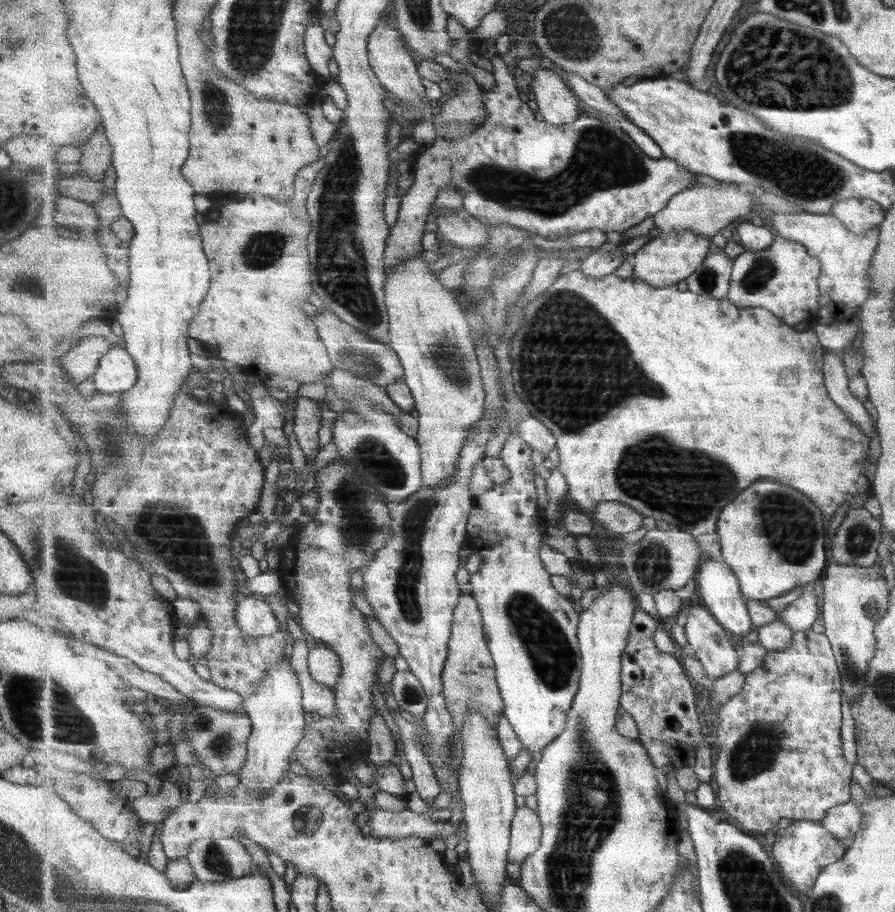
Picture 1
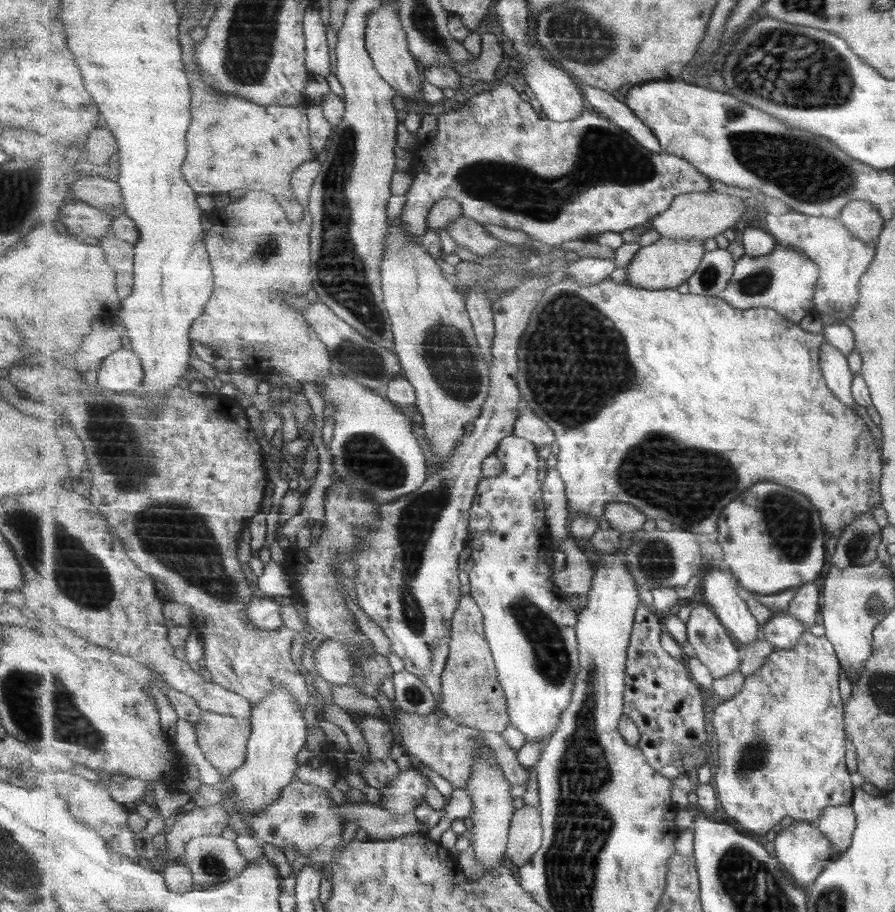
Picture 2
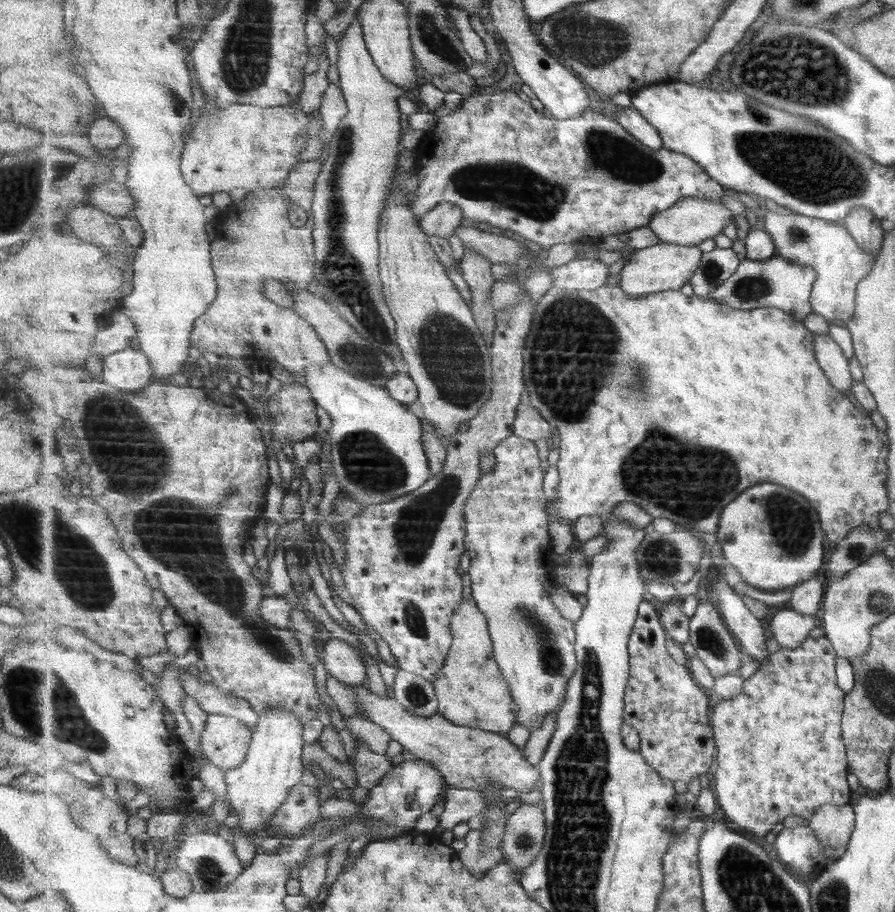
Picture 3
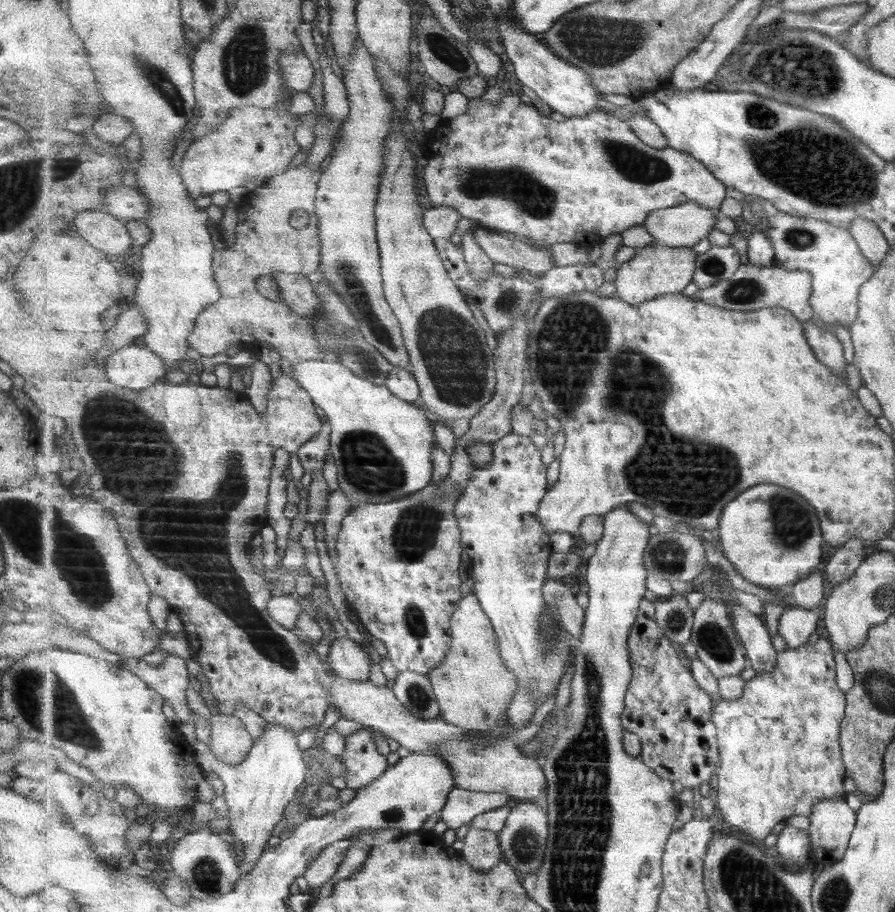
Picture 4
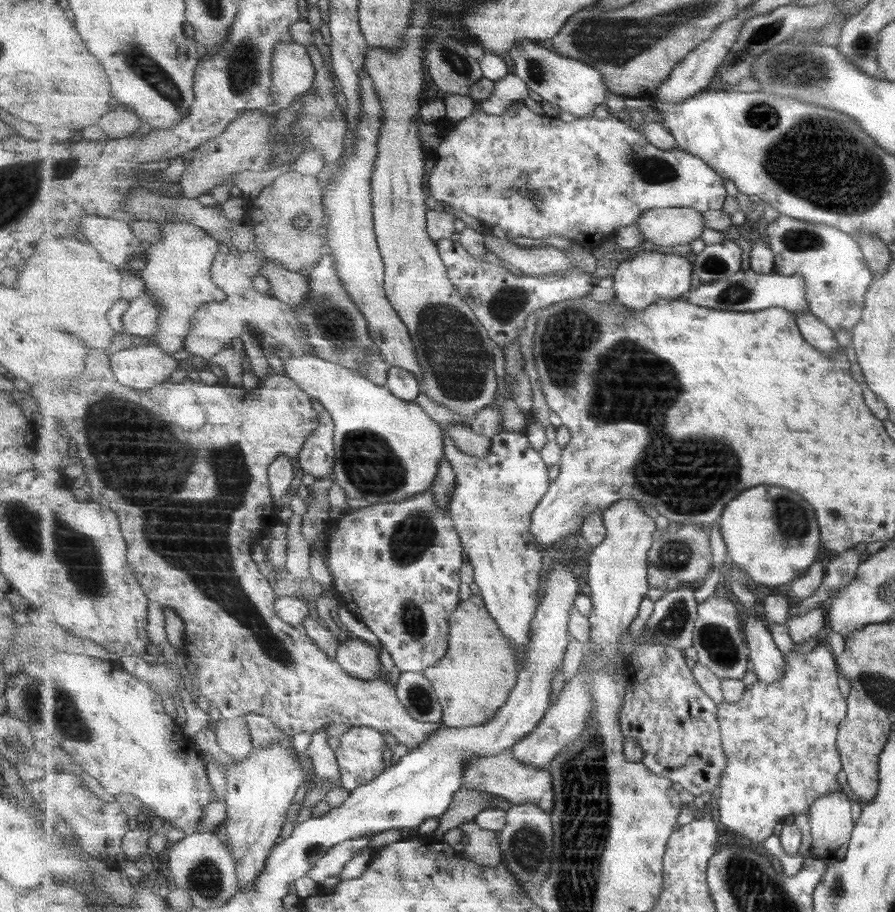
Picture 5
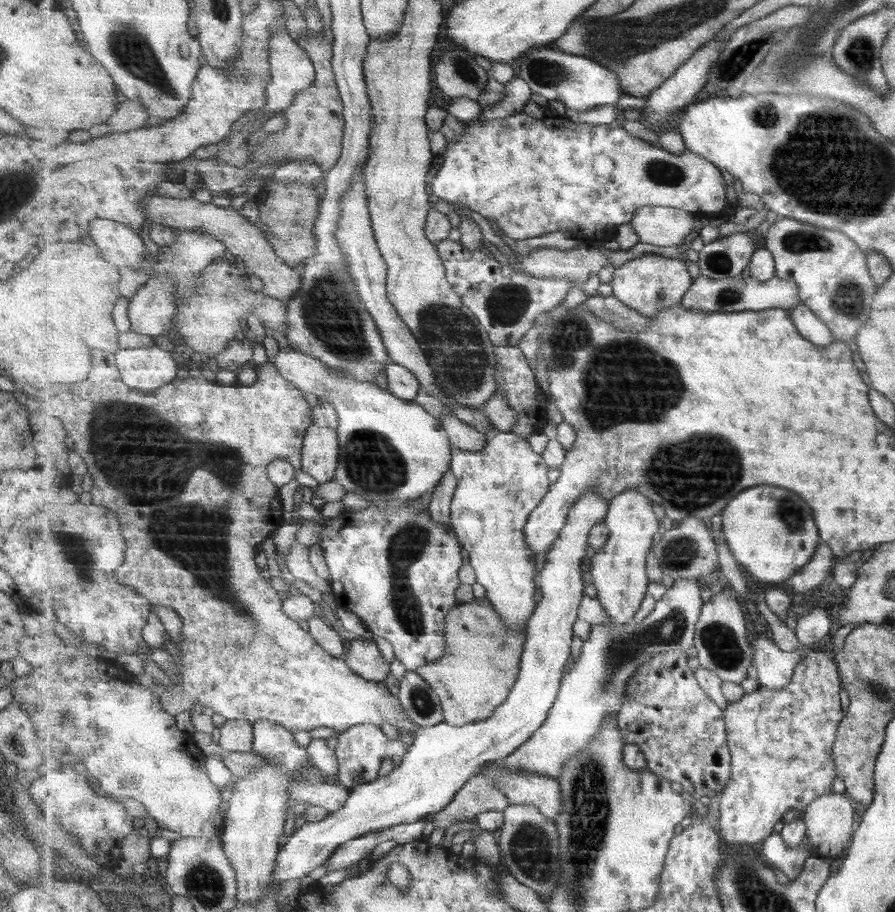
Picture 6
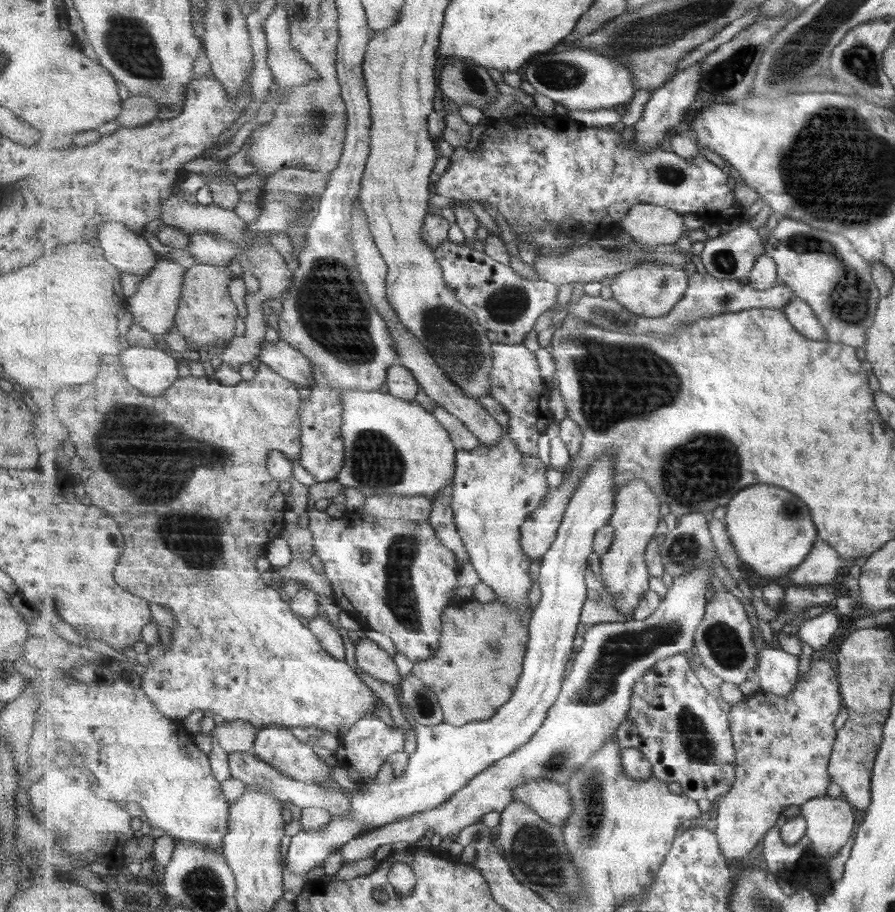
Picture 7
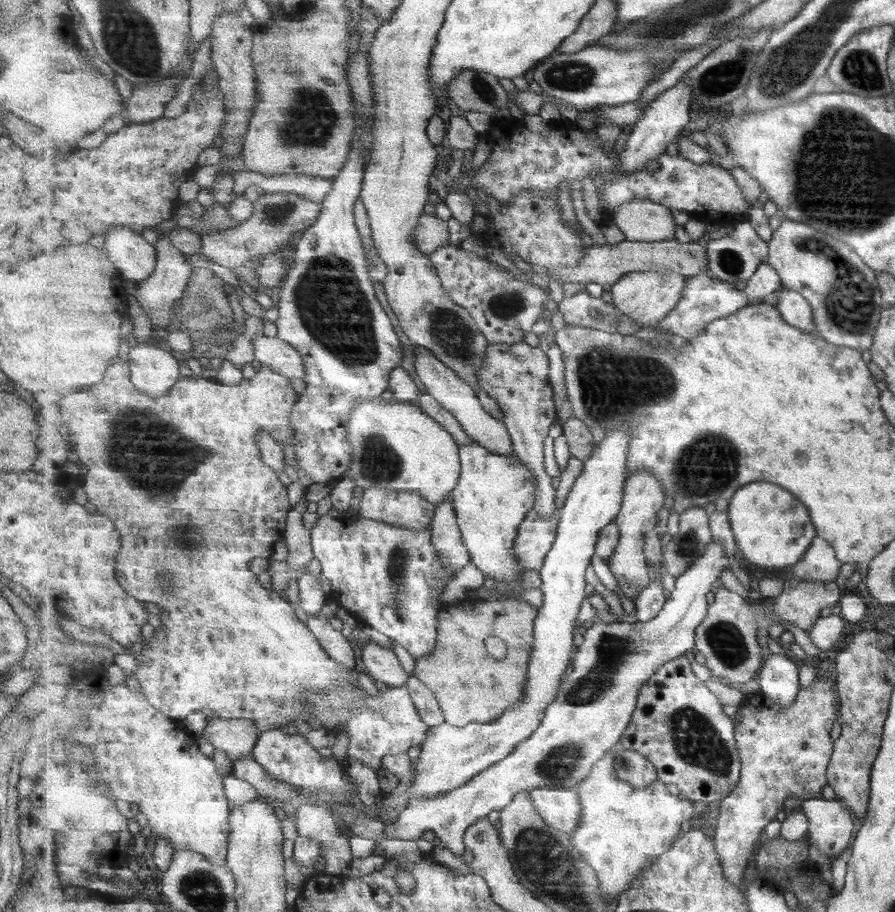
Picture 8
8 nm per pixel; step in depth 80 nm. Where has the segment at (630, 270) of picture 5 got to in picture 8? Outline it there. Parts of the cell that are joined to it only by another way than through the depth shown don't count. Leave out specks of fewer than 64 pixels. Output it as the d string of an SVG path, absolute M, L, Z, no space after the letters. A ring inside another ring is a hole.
M628 272L619 282L611 285L610 292L612 302L622 314L626 314L645 328L656 329L683 298L687 283L687 277L679 272Z

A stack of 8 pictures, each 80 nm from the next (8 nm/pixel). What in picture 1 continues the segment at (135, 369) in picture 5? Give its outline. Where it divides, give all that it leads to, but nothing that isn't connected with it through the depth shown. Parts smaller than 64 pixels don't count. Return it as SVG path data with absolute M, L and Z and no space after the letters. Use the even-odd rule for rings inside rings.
M112 347L101 357L101 364L93 376L101 393L112 395L133 389L140 378L136 360L126 347Z

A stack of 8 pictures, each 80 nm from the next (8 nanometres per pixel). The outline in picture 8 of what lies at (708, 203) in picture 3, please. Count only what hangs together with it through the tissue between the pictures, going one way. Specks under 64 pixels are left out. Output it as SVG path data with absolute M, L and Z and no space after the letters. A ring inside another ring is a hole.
M639 197L622 204L613 214L614 224L625 233L627 241L661 242L675 239L675 220L669 207L653 202L648 198Z

